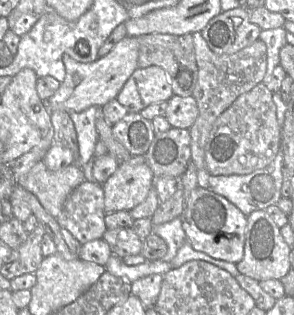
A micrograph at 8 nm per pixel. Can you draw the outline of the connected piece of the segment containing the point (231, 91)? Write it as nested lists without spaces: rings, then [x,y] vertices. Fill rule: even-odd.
[[[200,32],[192,33],[195,58],[198,67],[197,84],[193,90],[199,114],[189,129],[191,136],[191,162],[197,169],[198,186],[209,188],[210,174],[205,165],[205,145],[217,118],[242,94],[250,91],[264,79],[267,69],[265,43],[258,39],[251,45],[233,54],[214,53]]]

